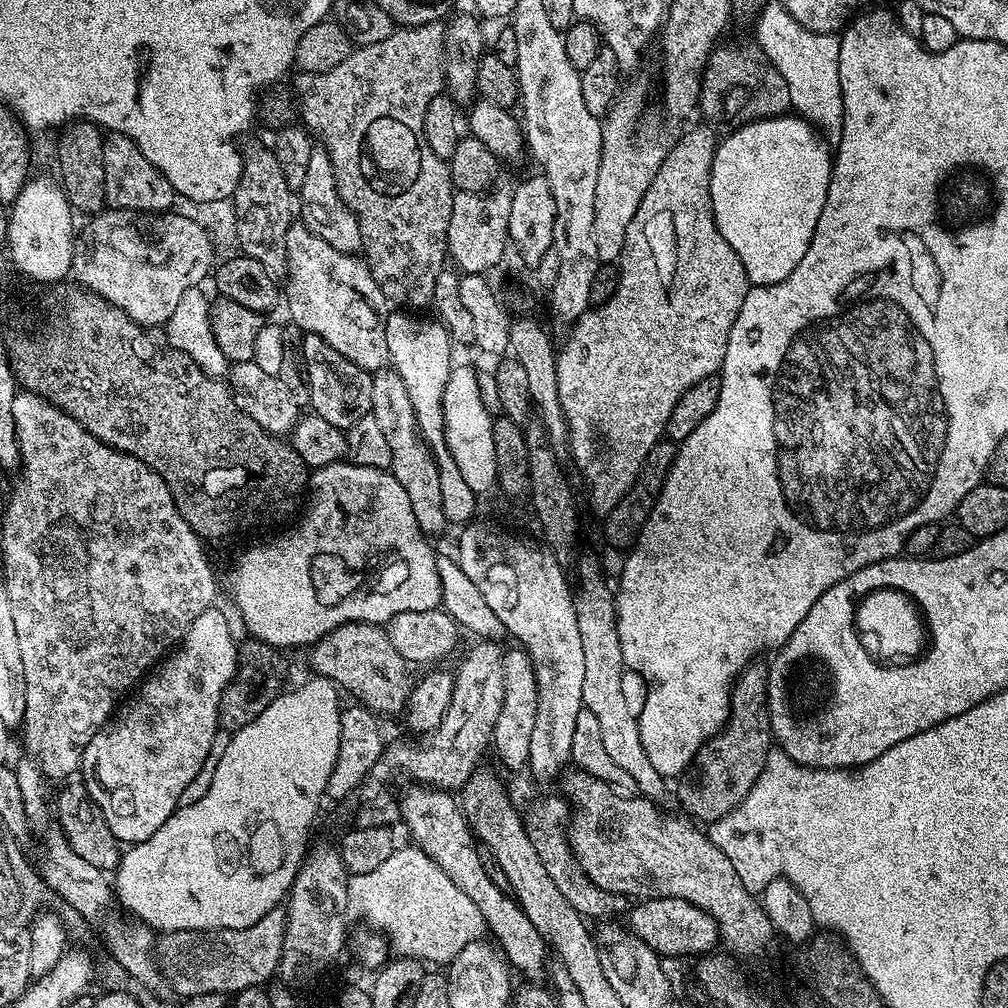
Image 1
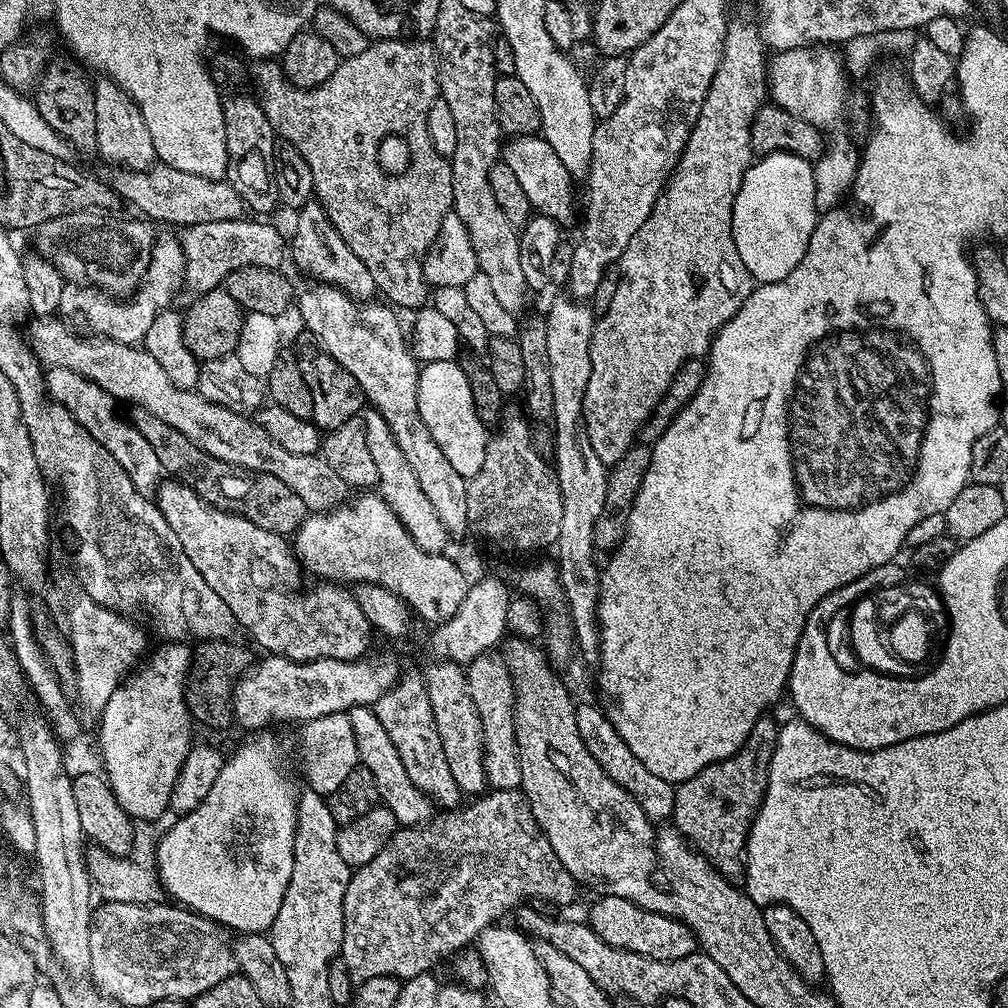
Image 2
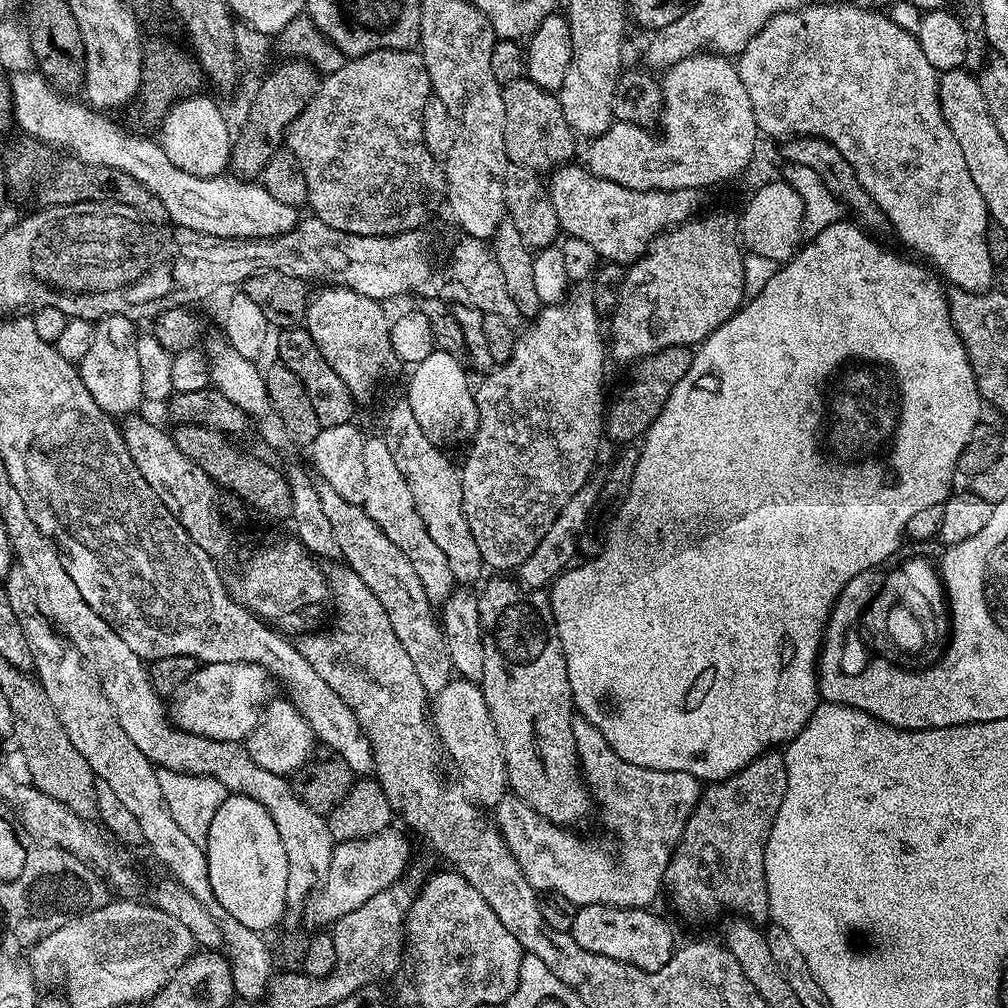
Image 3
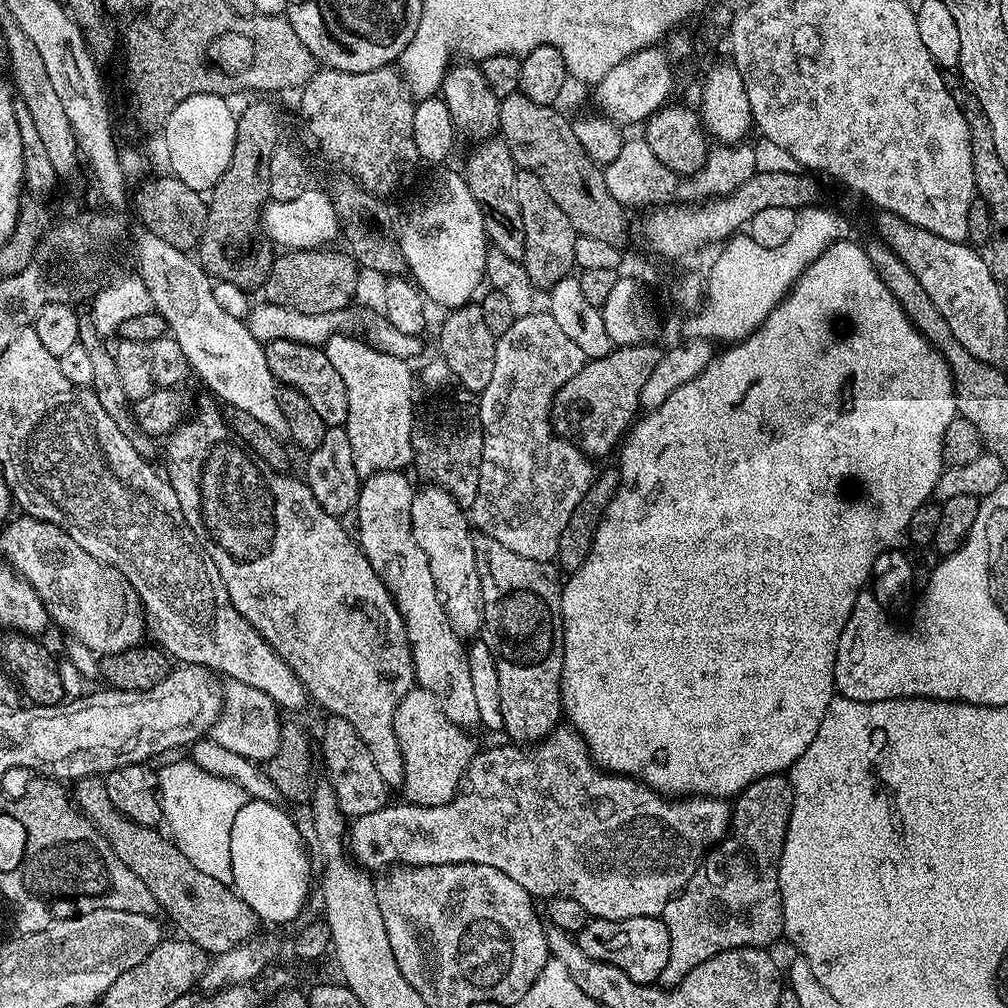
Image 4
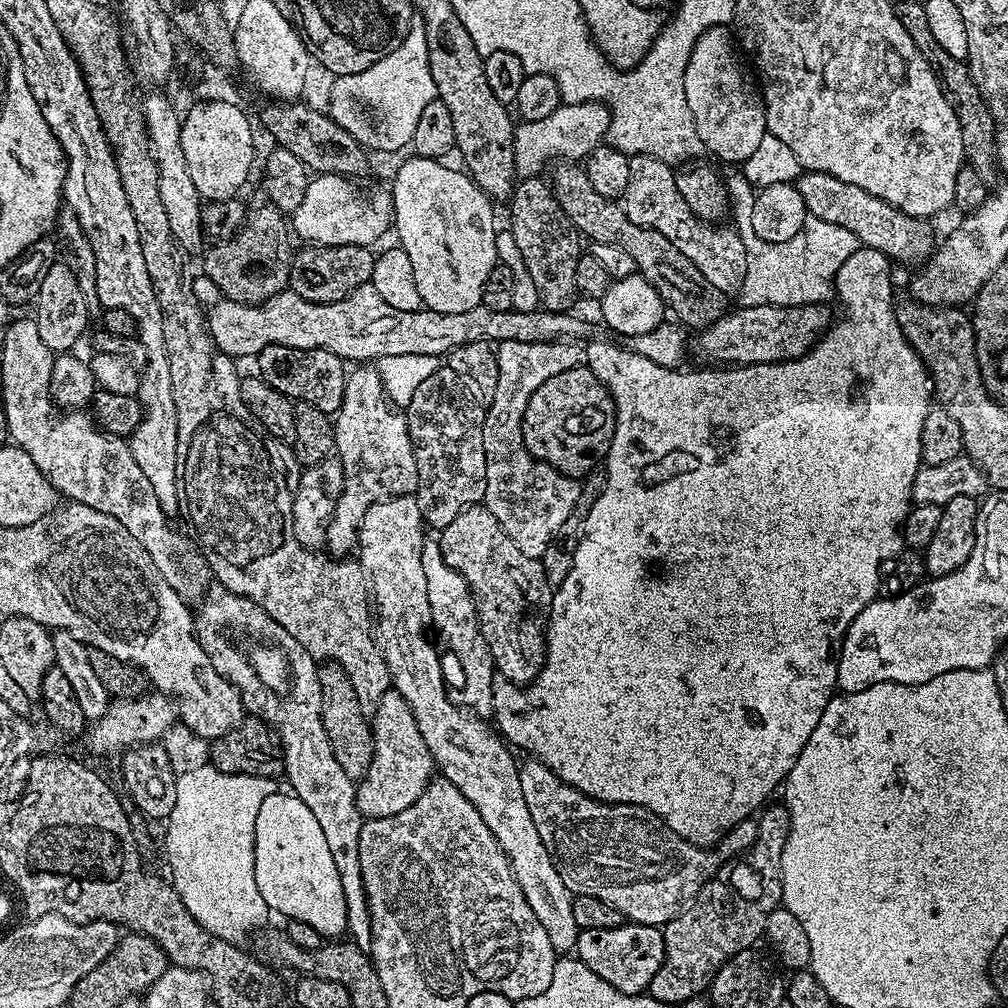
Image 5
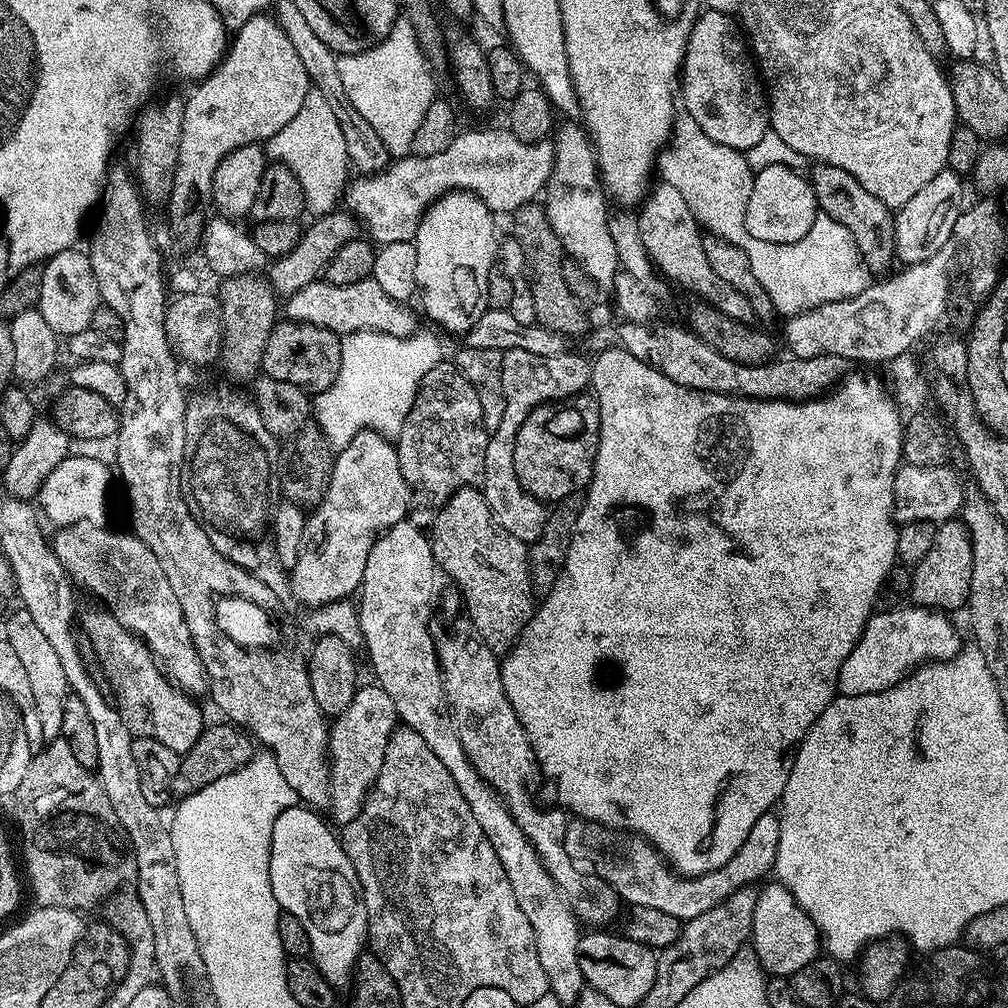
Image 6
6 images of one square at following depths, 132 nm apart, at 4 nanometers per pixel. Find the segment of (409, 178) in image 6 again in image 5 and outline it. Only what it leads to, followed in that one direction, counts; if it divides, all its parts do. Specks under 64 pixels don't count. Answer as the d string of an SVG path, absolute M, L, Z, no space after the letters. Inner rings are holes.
M601 101L561 103L549 117L521 121L514 130L516 173L519 177L537 176L548 163L558 159L578 162L585 159L608 134L612 124L611 109ZM319 173L308 183L301 205L291 213L290 222L296 231L310 244L362 245L373 247L394 222L392 195L387 190L362 192L352 186L345 176Z

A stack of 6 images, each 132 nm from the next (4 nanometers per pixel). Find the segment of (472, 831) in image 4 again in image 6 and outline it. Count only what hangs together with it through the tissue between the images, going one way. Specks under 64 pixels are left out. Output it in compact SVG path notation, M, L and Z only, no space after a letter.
M771 811L764 812L762 818L754 822L754 830L750 830L746 842L738 846L738 854L734 854L734 858L730 858L726 866L710 870L710 874L681 876L649 840L635 832L608 828L605 824L579 818L569 819L564 826L564 845L573 860L592 860L591 871L606 881L616 895L629 905L654 907L655 910L673 915L681 922L698 918L698 914L706 914L706 910L714 910L718 902L724 902L738 890L755 885L755 880L763 881L763 876L775 869L779 837L779 815Z

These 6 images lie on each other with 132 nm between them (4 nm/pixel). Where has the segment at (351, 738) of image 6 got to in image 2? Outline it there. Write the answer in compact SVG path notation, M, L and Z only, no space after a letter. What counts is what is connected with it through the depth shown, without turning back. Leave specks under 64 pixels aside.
M496 654L474 658L466 666L468 693L474 698L478 718L484 731L484 769L493 789L510 790L520 787L520 751L516 741L516 691L510 678L510 670Z

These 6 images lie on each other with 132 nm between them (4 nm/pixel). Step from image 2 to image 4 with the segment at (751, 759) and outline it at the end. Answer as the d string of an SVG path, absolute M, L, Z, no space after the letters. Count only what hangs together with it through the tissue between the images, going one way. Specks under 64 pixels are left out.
M787 775L763 776L742 789L732 804L732 827L719 844L708 849L696 873L687 886L664 907L662 919L670 930L670 958L662 970L659 983L670 989L694 966L702 966L706 958L722 954L731 948L764 948L784 930L784 907L780 893L780 855L788 836L788 823L792 817L794 790Z

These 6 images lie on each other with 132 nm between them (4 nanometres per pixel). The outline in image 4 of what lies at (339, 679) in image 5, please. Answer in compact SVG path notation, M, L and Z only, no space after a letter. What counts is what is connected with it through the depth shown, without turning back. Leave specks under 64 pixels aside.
M329 715L324 724L324 741L318 744L318 748L324 751L322 762L328 766L327 779L338 798L340 809L345 817L355 818L362 814L374 814L374 810L382 810L389 803L390 786L382 782L382 774L378 774L378 766L374 763L374 757L370 754L366 742L358 738L354 726L341 716Z

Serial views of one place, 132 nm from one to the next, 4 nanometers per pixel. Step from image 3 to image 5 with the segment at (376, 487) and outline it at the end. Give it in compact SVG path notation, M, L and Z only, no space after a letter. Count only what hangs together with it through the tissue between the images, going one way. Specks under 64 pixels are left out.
M415 495L380 500L362 518L358 562L368 577L374 601L377 645L388 667L392 687L406 698L439 775L462 790L474 810L478 810L482 822L486 822L490 834L494 834L498 846L502 846L502 854L506 854L510 870L522 894L526 894L526 902L530 902L530 910L534 910L538 922L550 934L550 946L554 946L557 954L571 953L581 933L574 922L574 894L562 882L552 855L538 835L538 826L530 818L530 808L522 794L518 760L516 764L512 757L513 749L497 735L487 719L465 710L457 701L456 705L444 689L440 656L430 635L430 598L426 598L426 577L422 570L424 532L424 515Z

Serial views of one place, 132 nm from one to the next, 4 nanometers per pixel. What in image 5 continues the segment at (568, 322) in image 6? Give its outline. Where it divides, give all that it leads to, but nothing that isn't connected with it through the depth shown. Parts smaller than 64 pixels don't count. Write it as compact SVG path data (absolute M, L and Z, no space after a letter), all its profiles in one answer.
M539 175L525 176L513 187L510 231L514 234L514 242L518 242L518 250L522 250L526 270L530 270L530 278L538 289L540 308L545 312L567 312L578 300L574 270L578 270L578 258L582 255L582 237L570 222L566 210L562 210L551 183L542 179Z

